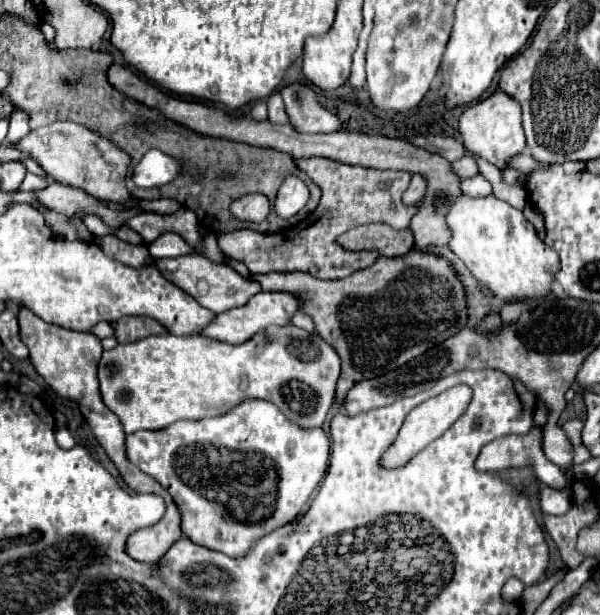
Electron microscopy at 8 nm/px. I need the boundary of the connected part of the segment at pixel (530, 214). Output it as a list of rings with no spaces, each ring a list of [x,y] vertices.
[[[527,207],[525,210],[524,215],[526,219],[533,224],[539,235],[544,235],[545,228],[542,214],[532,207]]]

